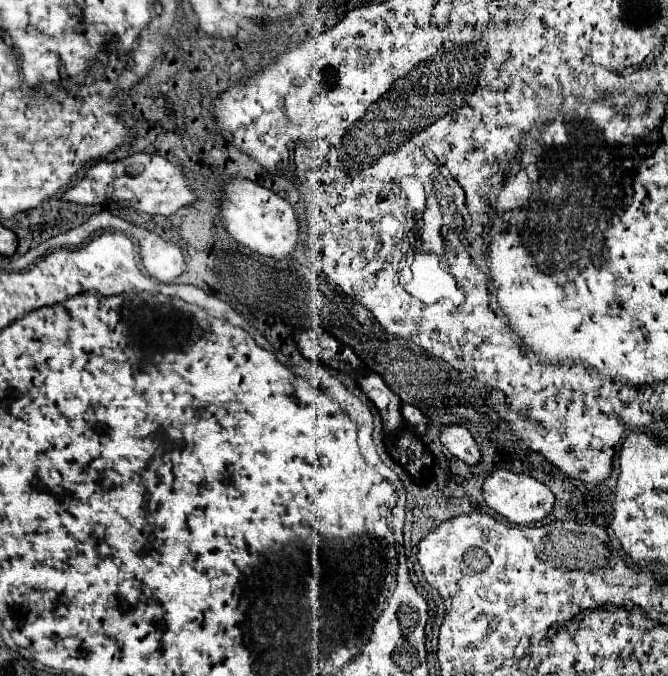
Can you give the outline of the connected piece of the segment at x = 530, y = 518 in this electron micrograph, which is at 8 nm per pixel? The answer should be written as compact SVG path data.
M495 469L493 475L483 483L483 497L491 509L495 509L499 515L507 517L509 523L513 525L527 525L527 523L537 523L545 519L555 503L553 493L539 483L537 479L521 473L511 473L505 469Z

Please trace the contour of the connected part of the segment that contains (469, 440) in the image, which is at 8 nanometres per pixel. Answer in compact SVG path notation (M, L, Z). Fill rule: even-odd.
M451 425L447 429L443 429L441 433L441 443L461 461L465 461L467 465L475 465L481 459L479 447L475 443L475 439L471 437L471 433L461 427L461 425Z

